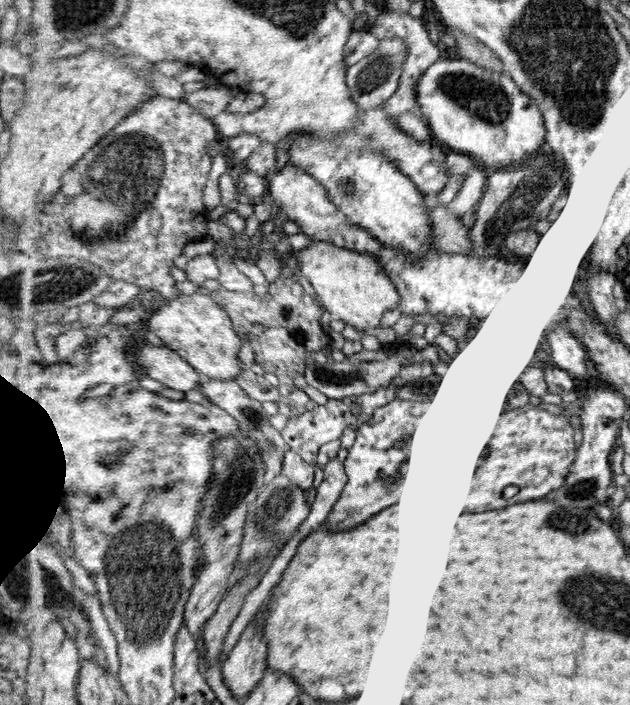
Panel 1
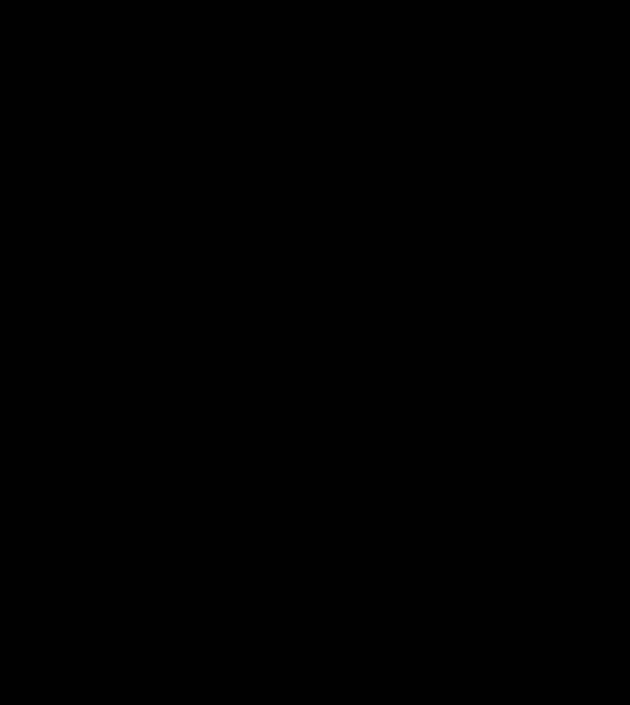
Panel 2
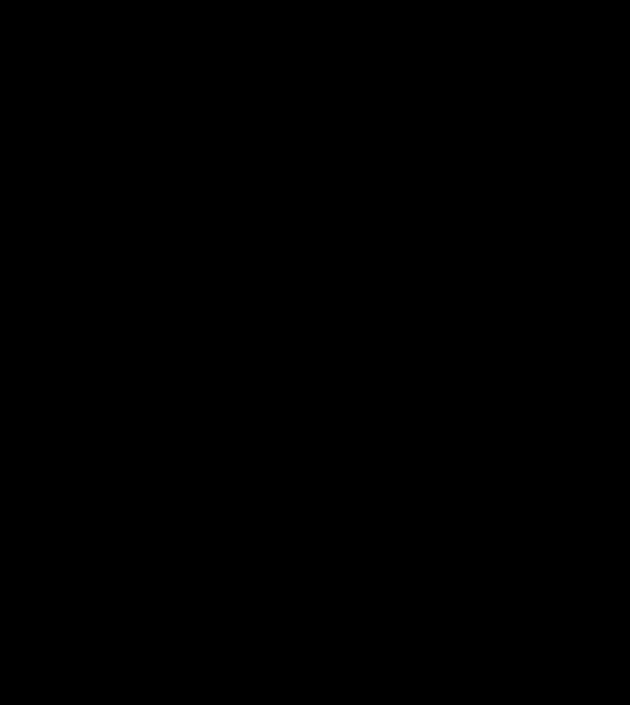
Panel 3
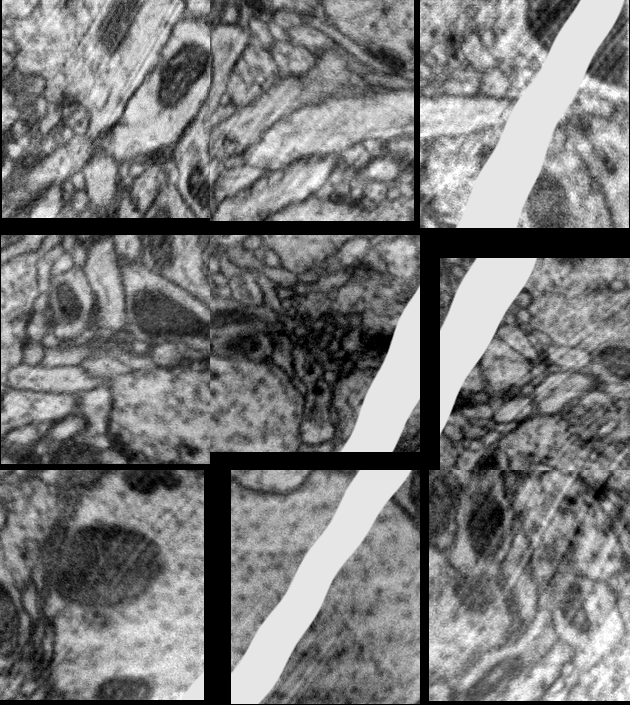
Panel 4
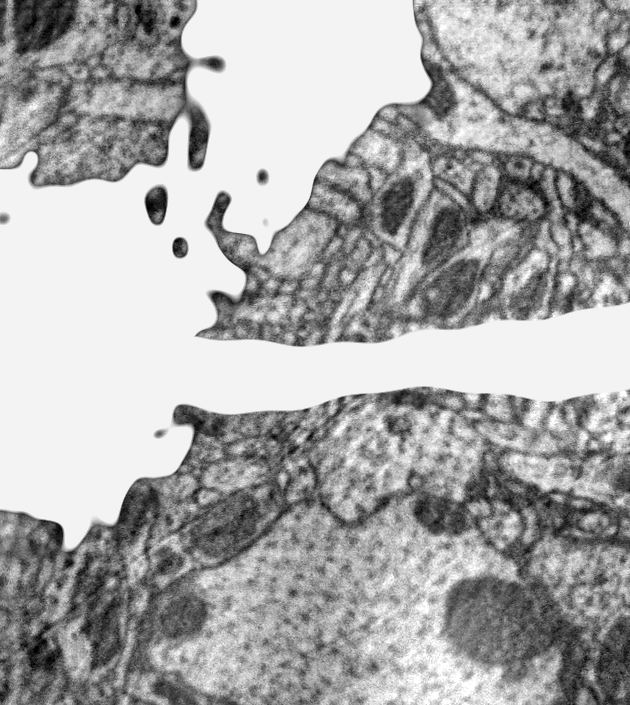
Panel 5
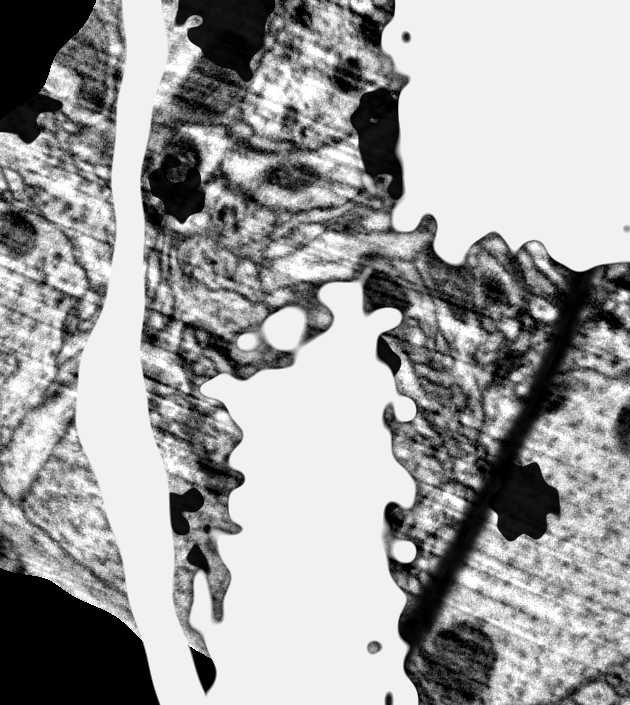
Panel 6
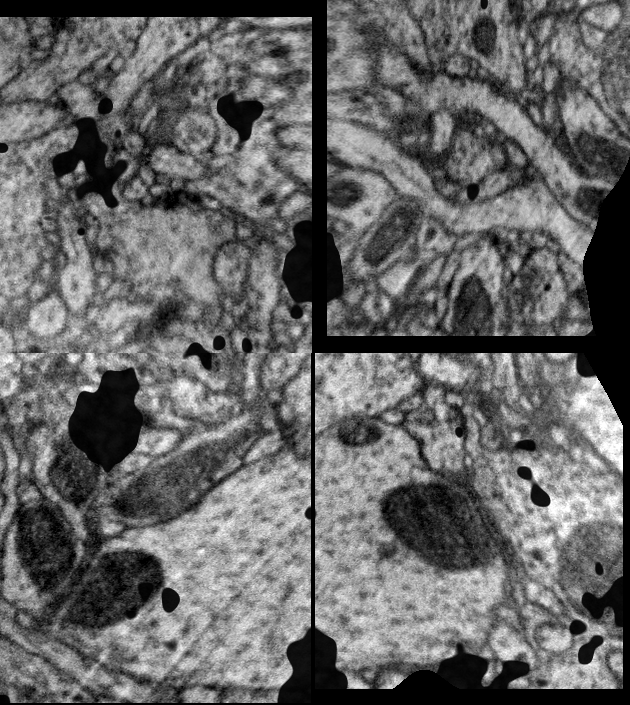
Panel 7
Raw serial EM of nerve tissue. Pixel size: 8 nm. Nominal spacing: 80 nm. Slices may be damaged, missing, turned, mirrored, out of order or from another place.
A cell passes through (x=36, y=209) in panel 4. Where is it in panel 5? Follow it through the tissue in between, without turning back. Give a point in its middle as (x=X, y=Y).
(x=565, y=186)

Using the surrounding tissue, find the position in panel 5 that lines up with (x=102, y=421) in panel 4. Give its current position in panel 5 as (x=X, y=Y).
(x=493, y=477)

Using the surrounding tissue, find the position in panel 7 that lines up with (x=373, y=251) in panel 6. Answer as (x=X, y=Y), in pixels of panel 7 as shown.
(x=381, y=161)

